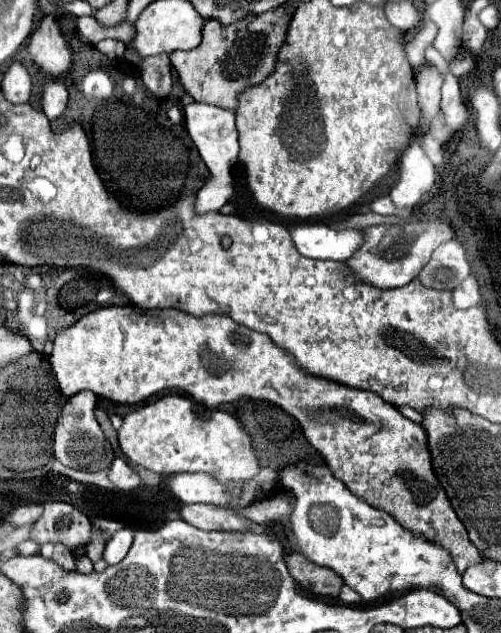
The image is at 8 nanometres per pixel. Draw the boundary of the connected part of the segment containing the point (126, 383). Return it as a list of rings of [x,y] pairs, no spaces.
[[[127,305],[101,307],[85,315],[73,327],[61,331],[53,345],[49,357],[51,369],[59,381],[61,393],[67,397],[87,389],[115,403],[139,403],[163,389],[181,389],[209,409],[217,408],[219,403],[242,399],[265,400],[279,405],[299,421],[307,441],[323,455],[333,475],[343,481],[353,495],[361,497],[375,509],[389,513],[409,533],[425,537],[449,551],[459,573],[465,573],[473,563],[481,563],[483,557],[469,541],[465,525],[457,519],[443,487],[433,475],[425,429],[405,419],[393,405],[381,401],[381,397],[371,391],[359,391],[303,373],[285,351],[271,343],[267,335],[251,331],[235,323],[231,317],[193,317],[177,309],[141,309],[137,305]]]

